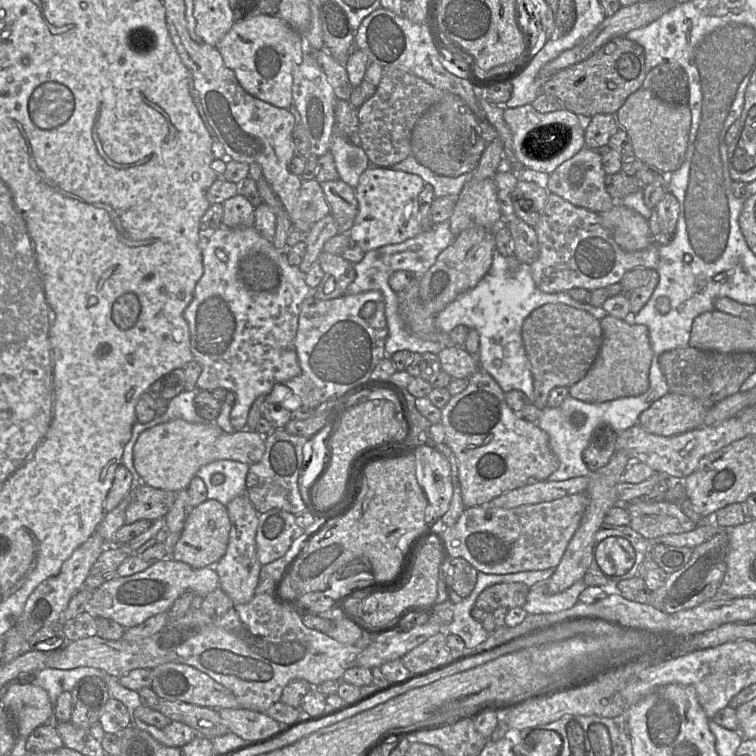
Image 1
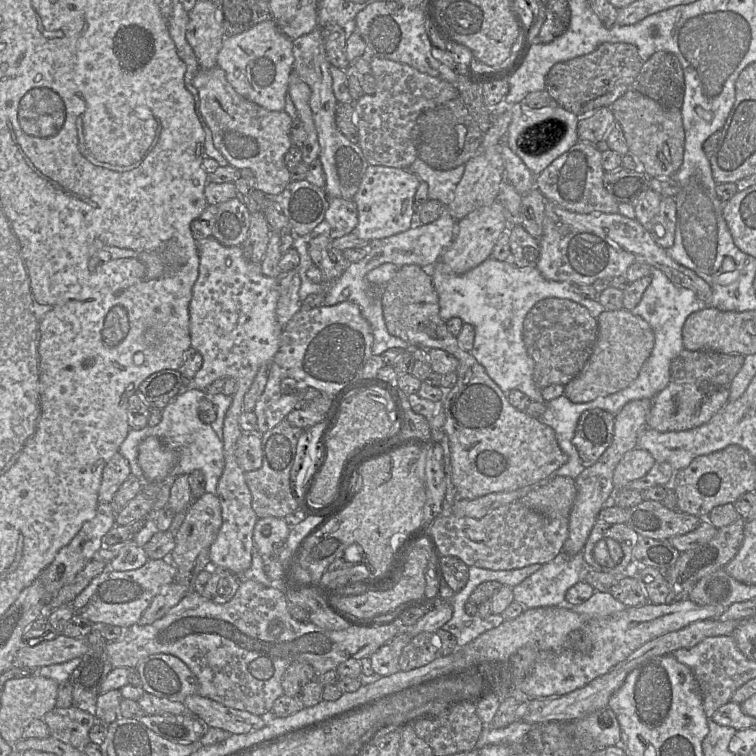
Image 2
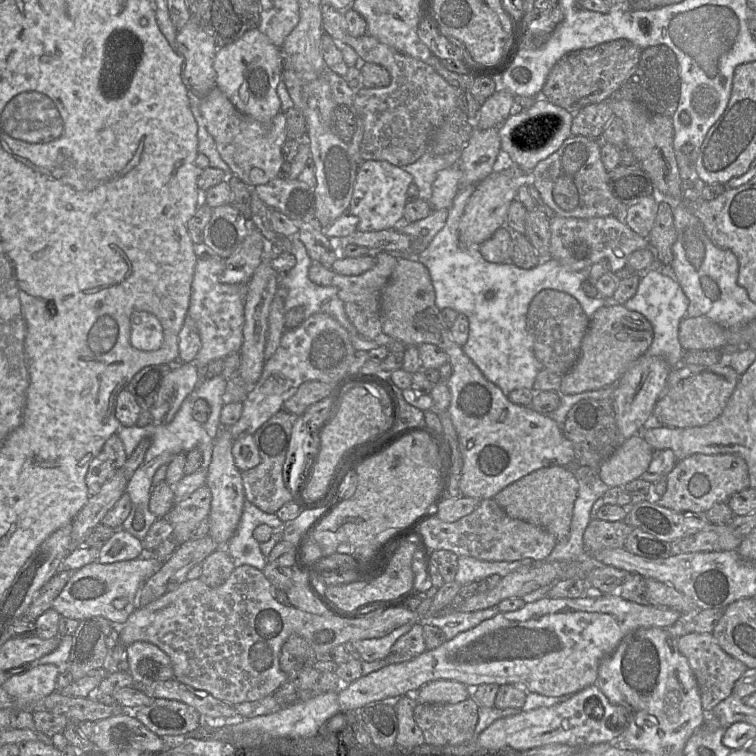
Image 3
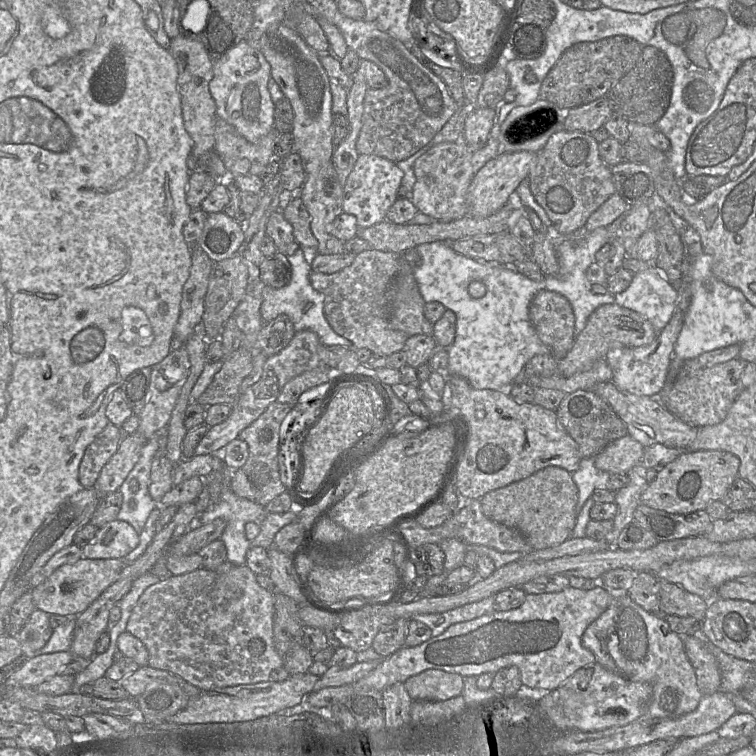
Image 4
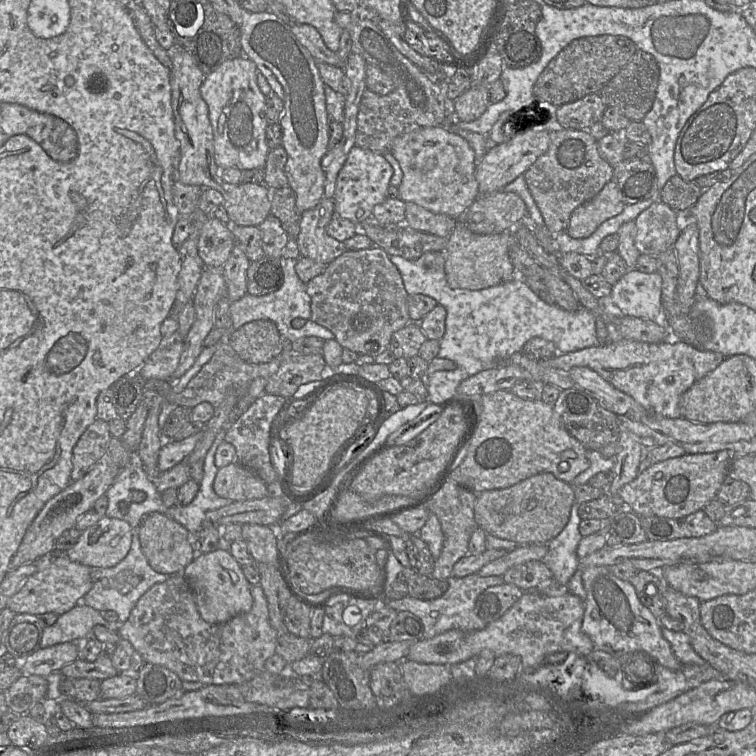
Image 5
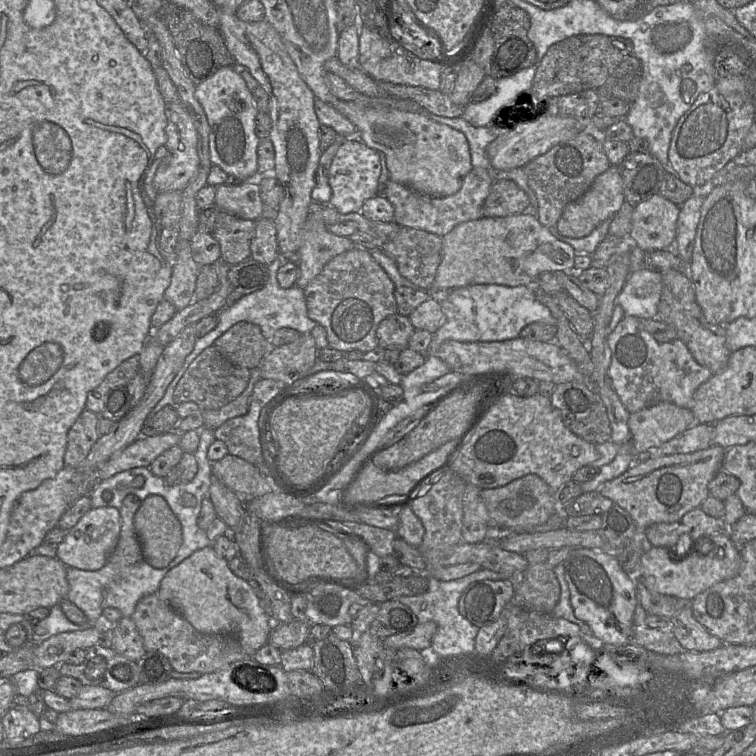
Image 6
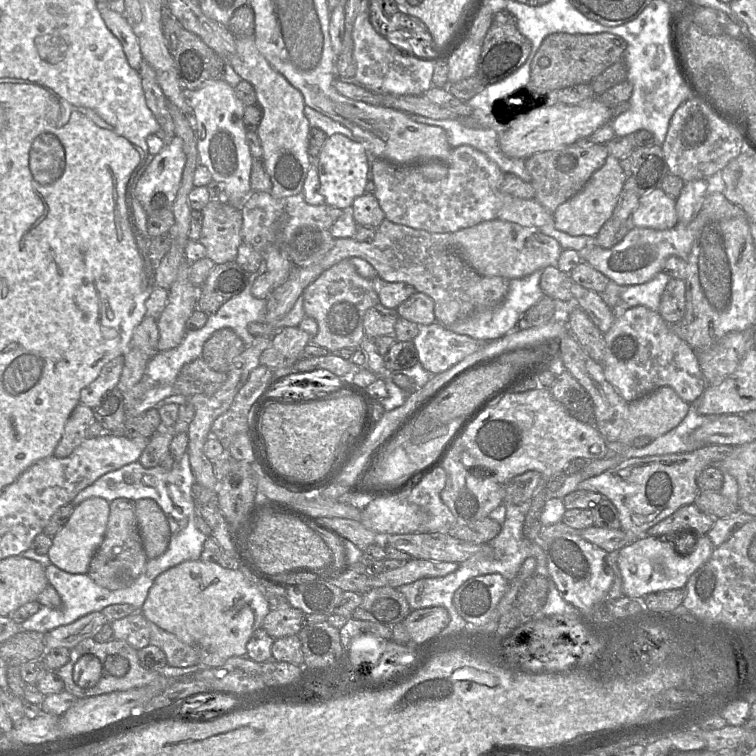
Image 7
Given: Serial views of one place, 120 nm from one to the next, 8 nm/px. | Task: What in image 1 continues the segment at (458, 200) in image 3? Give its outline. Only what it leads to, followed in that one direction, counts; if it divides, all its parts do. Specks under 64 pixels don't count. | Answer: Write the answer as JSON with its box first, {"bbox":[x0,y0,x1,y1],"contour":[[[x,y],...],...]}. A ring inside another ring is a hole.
{"bbox":[436,264,608,405],"contour":[[[519,264],[515,271],[508,270],[505,275],[488,272],[474,288],[459,295],[440,311],[436,315],[436,322],[437,327],[447,334],[458,325],[476,330],[480,336],[480,349],[477,354],[480,368],[490,374],[505,393],[513,389],[521,390],[534,405],[533,376],[522,340],[522,325],[533,310],[555,303],[584,310],[599,321],[608,315],[603,307],[578,302],[567,292],[541,291],[533,280],[530,265]]]}

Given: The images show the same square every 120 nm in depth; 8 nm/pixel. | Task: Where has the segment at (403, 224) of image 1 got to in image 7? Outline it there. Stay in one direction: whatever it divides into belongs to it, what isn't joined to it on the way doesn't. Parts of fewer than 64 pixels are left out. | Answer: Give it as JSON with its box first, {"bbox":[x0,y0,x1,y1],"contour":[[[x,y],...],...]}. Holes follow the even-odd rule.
{"bbox":[318,134,368,208],"contour":[[[342,134],[329,136],[318,155],[319,193],[325,197],[325,203],[336,208],[350,208],[353,201],[365,193],[368,182],[368,158],[361,143]]]}

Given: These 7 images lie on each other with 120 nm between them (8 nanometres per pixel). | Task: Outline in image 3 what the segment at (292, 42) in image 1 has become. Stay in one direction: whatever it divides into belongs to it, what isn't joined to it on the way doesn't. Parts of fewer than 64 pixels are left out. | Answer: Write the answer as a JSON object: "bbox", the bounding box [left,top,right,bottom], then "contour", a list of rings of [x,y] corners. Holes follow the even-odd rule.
{"bbox":[214,28,283,123],"contour":[[[258,28],[246,32],[234,43],[219,48],[214,69],[216,86],[243,114],[261,123],[269,123],[281,112],[277,85],[283,79],[283,53],[281,47],[275,46]]]}

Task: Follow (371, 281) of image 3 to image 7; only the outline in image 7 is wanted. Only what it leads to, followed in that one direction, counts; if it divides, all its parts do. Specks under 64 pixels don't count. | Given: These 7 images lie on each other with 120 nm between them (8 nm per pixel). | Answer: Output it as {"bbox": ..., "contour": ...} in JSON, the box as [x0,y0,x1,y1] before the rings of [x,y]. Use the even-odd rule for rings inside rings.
{"bbox":[304,259,380,351],"contour":[[[344,259],[322,272],[304,292],[304,310],[318,324],[318,332],[311,342],[330,351],[342,348],[360,348],[365,336],[363,319],[366,311],[380,304],[371,281],[359,275],[355,266]]]}

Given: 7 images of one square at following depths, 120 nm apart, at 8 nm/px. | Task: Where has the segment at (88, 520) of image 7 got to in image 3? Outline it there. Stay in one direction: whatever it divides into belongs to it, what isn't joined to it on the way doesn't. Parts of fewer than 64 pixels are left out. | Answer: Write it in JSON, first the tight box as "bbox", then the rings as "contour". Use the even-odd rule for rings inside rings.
{"bbox":[97,528,145,564],"contour":[[[123,528],[116,529],[111,538],[99,549],[97,561],[102,564],[134,560],[145,555],[143,541]]]}

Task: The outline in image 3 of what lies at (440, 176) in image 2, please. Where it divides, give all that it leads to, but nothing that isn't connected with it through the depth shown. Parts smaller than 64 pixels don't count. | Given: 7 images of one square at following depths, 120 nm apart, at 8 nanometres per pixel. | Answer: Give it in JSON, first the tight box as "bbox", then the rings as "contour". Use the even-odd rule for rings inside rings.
{"bbox":[400,152,461,201],"contour":[[[450,152],[443,155],[425,153],[412,164],[400,167],[413,177],[413,183],[419,189],[419,198],[429,201],[432,185],[439,171],[457,165],[461,152]]]}

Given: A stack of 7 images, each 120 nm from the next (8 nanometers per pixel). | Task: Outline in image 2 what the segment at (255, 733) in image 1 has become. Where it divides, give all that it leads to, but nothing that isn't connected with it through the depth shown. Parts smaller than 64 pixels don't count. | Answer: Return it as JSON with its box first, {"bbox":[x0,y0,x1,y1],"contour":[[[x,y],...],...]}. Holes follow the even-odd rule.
{"bbox":[183,694,266,734],"contour":[[[200,694],[187,696],[183,703],[208,726],[223,729],[231,734],[249,733],[266,724],[266,717],[225,706]]]}

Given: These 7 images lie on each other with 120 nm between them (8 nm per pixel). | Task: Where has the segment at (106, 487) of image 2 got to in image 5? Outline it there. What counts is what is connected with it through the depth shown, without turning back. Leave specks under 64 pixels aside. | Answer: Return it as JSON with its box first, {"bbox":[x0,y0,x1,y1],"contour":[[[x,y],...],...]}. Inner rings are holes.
{"bbox":[71,418,112,480],"contour":[[[96,418],[73,448],[71,480],[85,476],[92,466],[105,454],[112,436],[109,423]]]}

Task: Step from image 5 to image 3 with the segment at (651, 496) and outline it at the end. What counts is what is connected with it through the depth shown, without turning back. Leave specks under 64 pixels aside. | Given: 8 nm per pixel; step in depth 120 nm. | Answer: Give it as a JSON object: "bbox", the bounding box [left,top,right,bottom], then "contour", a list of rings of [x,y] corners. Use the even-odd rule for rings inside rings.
{"bbox":[657,454,750,513],"contour":[[[694,454],[678,461],[665,480],[666,491],[657,503],[676,512],[706,513],[712,506],[727,503],[732,495],[750,487],[747,463],[736,454]]]}

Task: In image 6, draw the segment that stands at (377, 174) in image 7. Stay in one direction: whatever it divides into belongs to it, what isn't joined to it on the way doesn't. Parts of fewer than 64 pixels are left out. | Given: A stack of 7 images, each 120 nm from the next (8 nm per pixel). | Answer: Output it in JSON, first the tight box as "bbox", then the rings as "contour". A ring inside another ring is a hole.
{"bbox":[384,168,494,237],"contour":[[[473,168],[464,178],[460,190],[446,197],[430,197],[402,184],[388,180],[384,195],[394,206],[394,222],[401,227],[423,230],[444,237],[456,226],[483,217],[482,207],[494,180],[485,169]]]}

